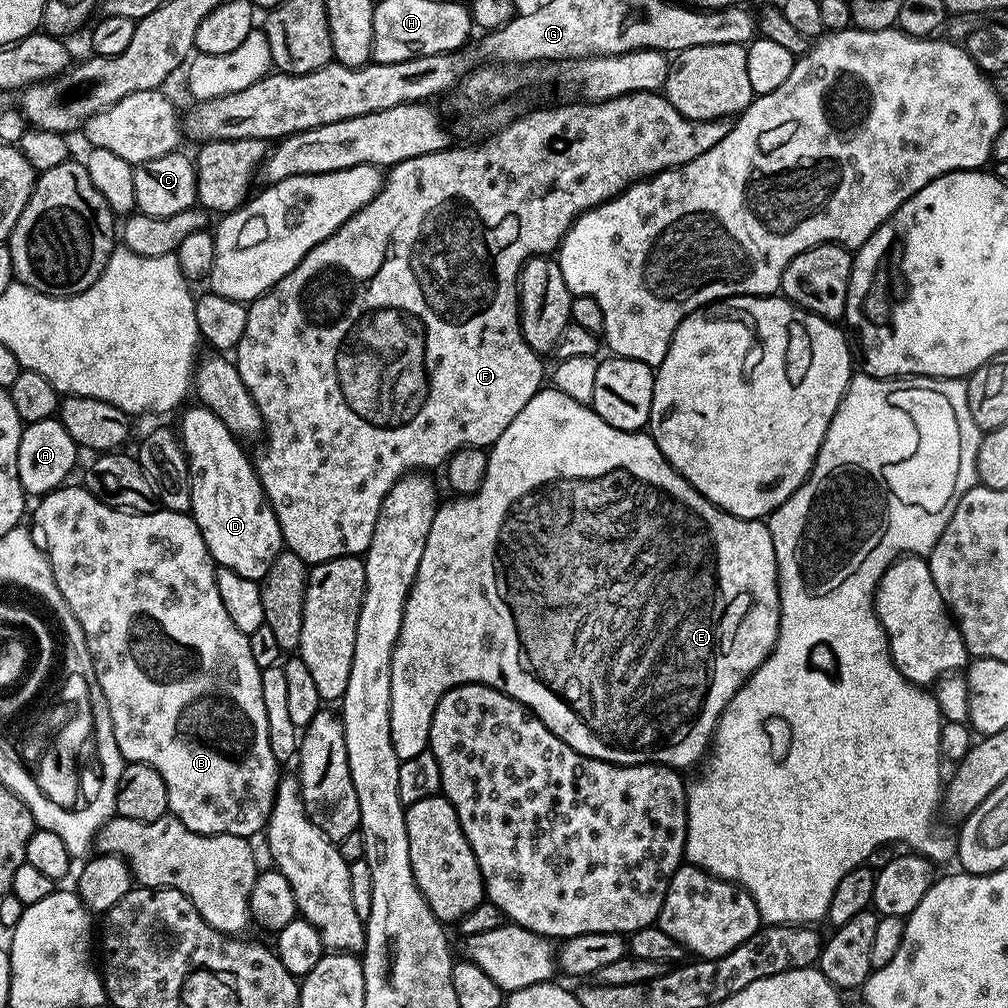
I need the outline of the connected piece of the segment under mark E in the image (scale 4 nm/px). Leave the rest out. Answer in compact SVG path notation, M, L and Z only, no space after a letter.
M555 386L541 387L540 391L522 406L518 418L502 430L502 438L498 438L491 444L488 452L488 465L486 466L486 478L482 486L473 496L456 496L437 507L434 514L434 522L430 526L430 538L426 550L422 554L422 562L418 566L418 574L414 578L414 586L408 595L406 610L402 618L402 630L398 634L398 642L394 646L394 658L392 659L392 685L390 686L390 730L394 738L394 750L401 760L414 758L414 754L422 754L428 748L430 738L430 722L434 718L436 704L452 688L463 684L485 684L487 688L497 688L506 693L518 703L524 705L533 716L537 716L544 725L562 742L566 742L578 754L589 756L595 760L605 760L611 764L664 764L668 768L685 770L691 764L699 765L705 759L709 751L712 736L716 733L716 723L720 721L720 715L726 710L730 698L743 688L748 679L762 666L762 662L772 652L776 645L776 639L780 633L780 583L776 573L776 555L770 538L770 530L767 523L760 520L743 520L732 516L720 508L714 507L686 478L682 478L679 472L673 468L670 461L664 457L662 450L658 450L656 443L652 441L647 431L623 432L614 426L610 426L599 414L587 404L580 404L574 398L562 394Z

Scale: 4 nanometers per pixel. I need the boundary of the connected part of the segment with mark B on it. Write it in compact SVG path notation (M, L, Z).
M61 486L45 494L37 503L40 505L36 508L36 516L40 520L40 532L44 535L43 547L46 549L48 565L52 568L52 577L62 598L66 598L66 606L70 606L70 614L74 614L74 618L78 618L78 626L82 626L84 648L92 659L91 671L98 678L98 686L102 686L102 694L106 694L106 706L110 710L110 722L118 750L125 761L149 764L158 770L158 774L162 774L162 782L166 782L168 791L168 811L190 830L207 836L234 834L245 838L252 838L255 832L263 833L272 812L276 786L282 776L276 773L278 761L270 750L270 734L266 730L266 706L262 706L260 681L262 669L254 664L246 633L230 622L230 614L226 614L226 606L222 606L216 581L217 565L202 538L202 530L198 530L195 518L186 512L121 512L94 498L94 494L90 494L83 486L68 487Z

